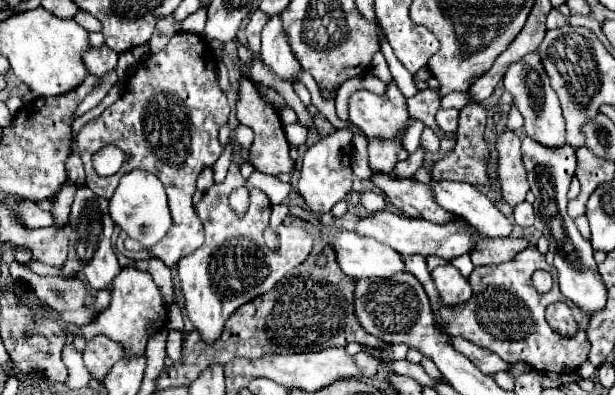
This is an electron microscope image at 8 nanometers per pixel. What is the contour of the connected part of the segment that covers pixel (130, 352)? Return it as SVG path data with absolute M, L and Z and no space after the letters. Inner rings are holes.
M135 266L131 268L123 268L117 278L113 280L113 300L109 304L109 308L105 308L95 322L91 324L85 324L85 326L75 326L75 324L69 324L67 330L69 330L69 336L71 338L93 338L97 334L105 334L109 338L113 338L115 342L121 342L123 348L125 348L125 356L139 356L145 352L145 346L147 346L147 340L151 338L151 330L153 334L165 326L165 320L167 320L167 308L163 304L163 296L161 296L161 290L159 286L155 284L155 280L151 278L149 272L145 270L139 270Z

